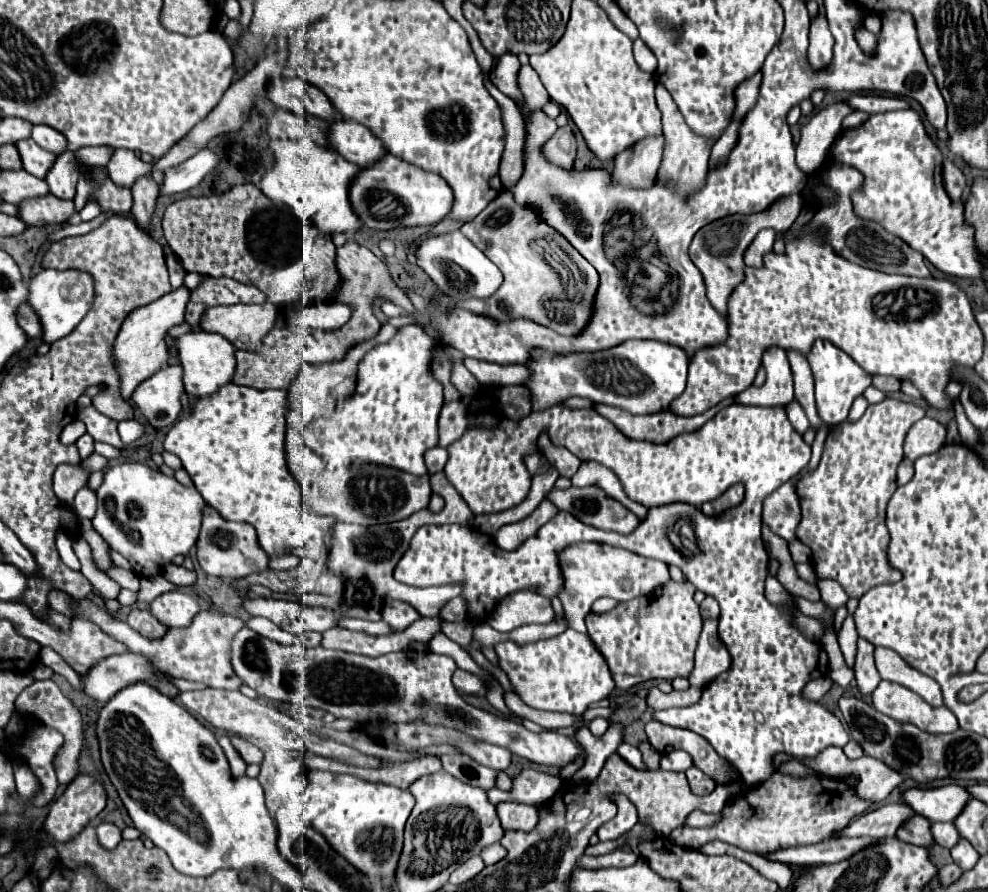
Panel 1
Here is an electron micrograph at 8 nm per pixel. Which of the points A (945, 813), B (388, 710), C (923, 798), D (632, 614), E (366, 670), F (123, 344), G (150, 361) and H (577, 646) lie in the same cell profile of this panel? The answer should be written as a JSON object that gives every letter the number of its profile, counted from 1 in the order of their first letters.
{"A":1,"B":2,"C":1,"D":3,"E":2,"F":4,"G":4,"H":5}

